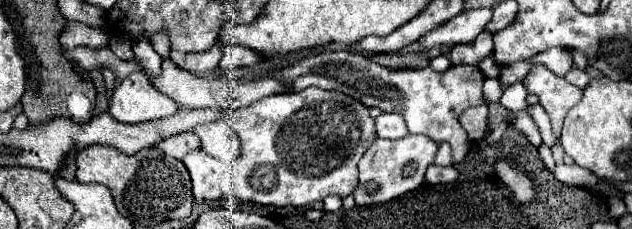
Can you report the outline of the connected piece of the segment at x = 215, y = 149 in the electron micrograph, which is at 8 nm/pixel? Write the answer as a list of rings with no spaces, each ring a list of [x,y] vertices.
[[[223,120],[203,124],[193,132],[201,138],[201,148],[213,158],[223,162],[233,162],[239,158],[239,136],[235,136],[235,132]]]

